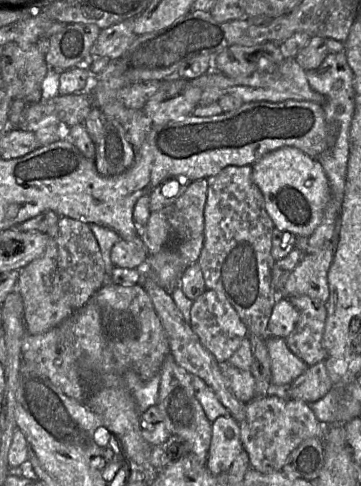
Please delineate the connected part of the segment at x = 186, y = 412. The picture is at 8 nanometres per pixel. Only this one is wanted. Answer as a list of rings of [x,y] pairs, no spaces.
[[[169,354],[160,370],[160,385],[156,406],[161,411],[165,424],[171,435],[183,438],[189,446],[189,453],[201,463],[206,463],[211,441],[211,422],[194,394],[192,375],[184,371]]]

